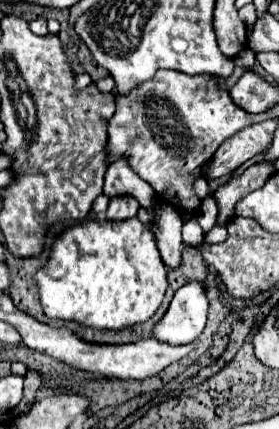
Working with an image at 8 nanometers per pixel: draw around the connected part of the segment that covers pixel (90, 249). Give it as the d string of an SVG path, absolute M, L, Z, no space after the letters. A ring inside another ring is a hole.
M137 218L123 222L87 222L61 234L43 270L35 274L47 318L73 320L99 330L123 330L149 320L167 290L163 264L153 232Z

